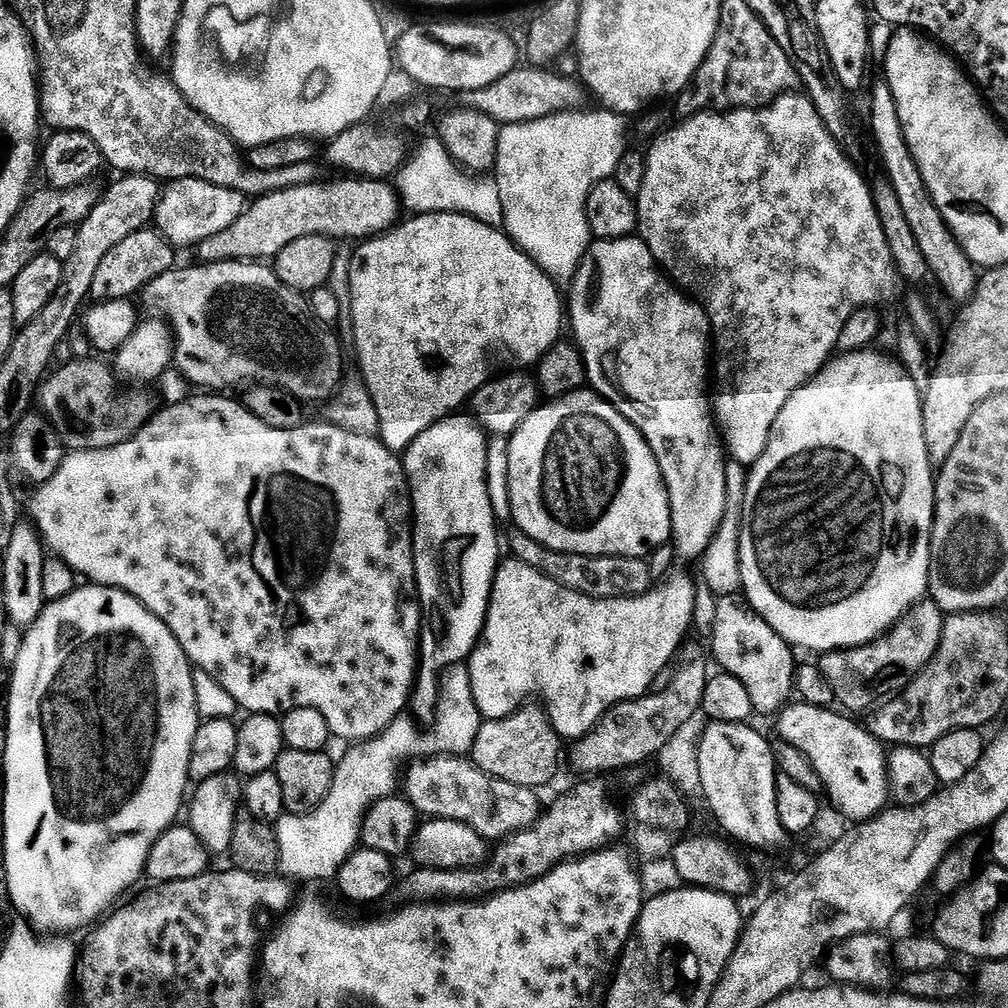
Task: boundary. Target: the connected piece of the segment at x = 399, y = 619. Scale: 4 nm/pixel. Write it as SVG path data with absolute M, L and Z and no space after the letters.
M195 394L189 395L180 403L169 403L160 413L153 415L148 423L140 429L136 435L131 436L126 442L109 448L89 447L88 452L76 452L65 455L64 461L47 482L47 487L68 488L68 500L64 496L36 496L32 500L32 516L36 519L35 531L40 533L41 541L53 557L59 557L81 577L89 576L91 583L105 588L120 588L130 593L133 598L140 601L145 608L150 609L166 627L174 634L174 638L182 646L182 650L188 653L188 659L197 669L210 673L214 679L220 681L222 687L236 700L237 705L245 713L271 713L283 714L295 708L313 708L318 710L326 718L333 737L338 741L363 742L373 740L379 732L384 732L401 719L403 708L407 709L410 697L414 691L416 674L420 662L420 644L422 637L422 605L416 590L416 563L412 557L412 529L414 527L414 513L412 511L412 490L408 487L408 475L404 472L401 457L391 452L375 435L366 436L363 431L351 432L339 428L338 425L325 422L311 424L305 422L294 430L278 430L266 422L262 422L251 410L244 407L239 399L231 400L228 394Z

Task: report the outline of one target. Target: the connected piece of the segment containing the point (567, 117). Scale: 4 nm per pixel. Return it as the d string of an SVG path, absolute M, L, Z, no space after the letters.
M569 110L530 122L503 125L496 147L494 179L498 194L502 194L503 231L557 282L571 281L593 243L592 227L588 225L588 199L596 184L615 177L618 162L626 151L624 135L628 132L628 124L621 113L584 111Z

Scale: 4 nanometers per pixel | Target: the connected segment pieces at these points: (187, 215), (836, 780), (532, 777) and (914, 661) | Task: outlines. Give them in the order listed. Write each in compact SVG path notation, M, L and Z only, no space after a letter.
M186 178L184 180L171 181L161 191L160 201L156 207L154 217L155 227L177 249L183 250L191 246L199 246L206 238L214 238L214 234L222 234L244 212L246 197L242 192L232 192L232 208L224 208L225 193L213 190L214 185L205 180Z
M800 702L800 712L792 712L792 728L796 728L796 732L788 732L788 736L792 736L793 746L808 756L810 762L816 767L817 774L824 782L827 796L829 795L837 804L841 814L850 820L848 822L873 820L890 804L889 753L885 745L881 744L878 738L874 738L867 727L860 725L859 728L856 725L851 715L832 711L836 710L825 710L816 708L813 704Z
M528 706L519 712L513 712L511 716L507 716L501 720L484 720L480 725L480 729L478 730L478 738L474 742L470 756L471 759L476 762L476 764L480 765L485 770L485 772L488 772L492 776L504 777L506 782L512 782L516 783L518 786L530 787L540 790L543 789L543 784L550 783L551 780L554 779L555 776L560 772L560 744L562 745L562 737L559 735L559 733L556 732L554 726L546 715L545 709L543 707L532 707L533 706Z
M921 602L891 632L873 644L821 655L818 667L826 682L830 682L839 707L852 714L868 714L903 692L936 657L944 637L945 619L946 613L935 602Z

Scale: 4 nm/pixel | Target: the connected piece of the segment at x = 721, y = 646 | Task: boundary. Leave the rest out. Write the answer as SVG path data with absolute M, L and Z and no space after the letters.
M743 594L721 596L715 601L716 617L712 620L712 652L721 664L723 671L729 676L738 678L747 688L752 702L753 713L775 717L787 707L794 696L796 686L796 669L798 660L792 657L793 645L787 644L766 621L748 603Z

